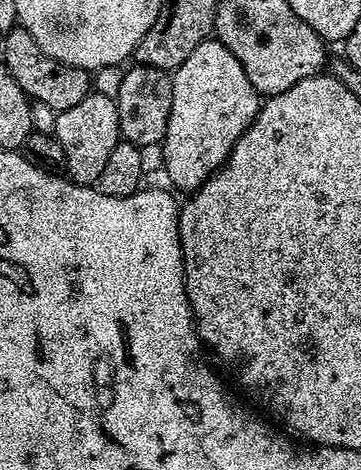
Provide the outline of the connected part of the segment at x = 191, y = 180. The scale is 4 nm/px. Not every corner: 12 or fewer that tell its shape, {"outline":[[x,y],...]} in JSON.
{"outline":[[208,37],[171,75],[161,144],[176,192],[231,156],[261,106]]}

